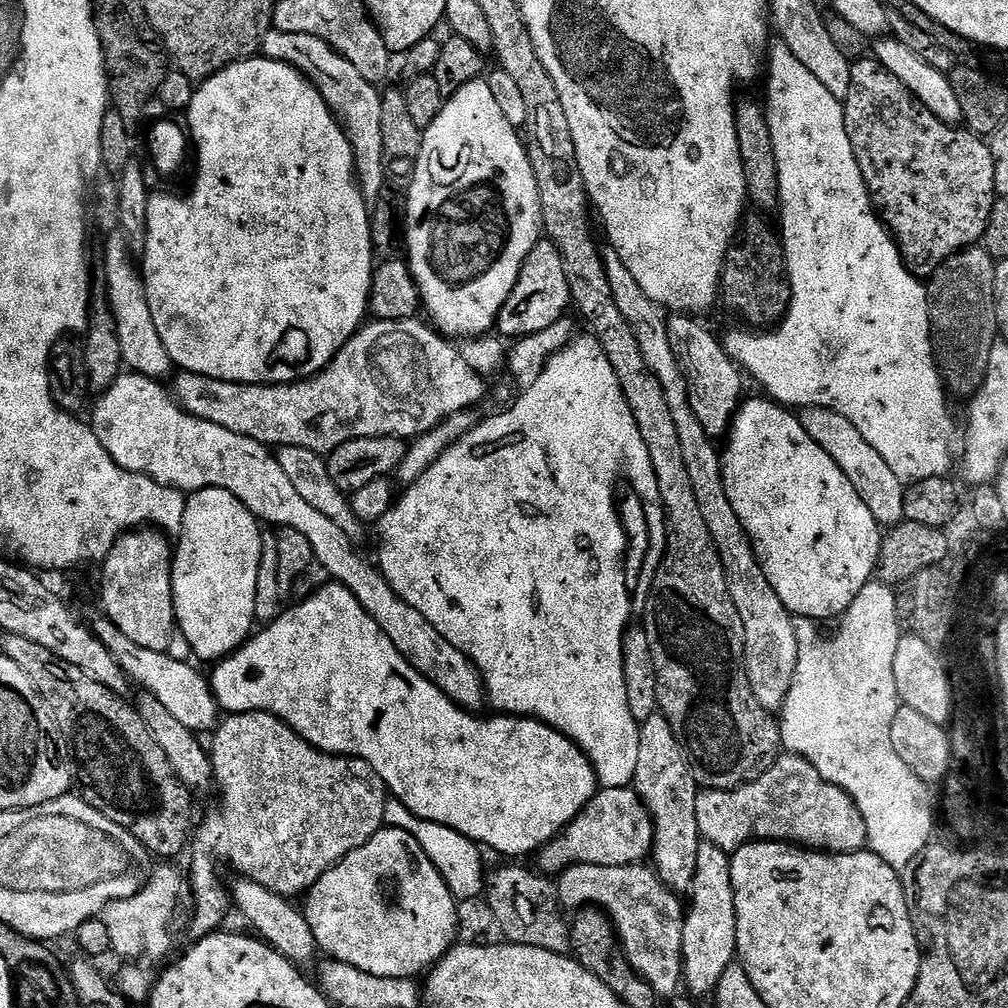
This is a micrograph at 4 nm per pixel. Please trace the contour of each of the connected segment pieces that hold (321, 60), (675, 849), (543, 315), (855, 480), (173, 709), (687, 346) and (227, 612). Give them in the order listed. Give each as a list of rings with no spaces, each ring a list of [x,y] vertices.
[[[273,26],[262,38],[260,47],[263,59],[274,62],[286,62],[294,66],[303,76],[308,79],[322,94],[322,98],[328,103],[328,108],[336,116],[337,122],[348,136],[350,146],[354,150],[356,159],[356,180],[360,183],[360,193],[364,195],[364,201],[374,206],[381,196],[385,195],[384,176],[386,180],[386,157],[384,155],[384,139],[382,138],[382,102],[384,97],[381,89],[377,85],[366,82],[362,74],[358,74],[358,69],[354,67],[354,62],[350,62],[330,46],[330,42],[322,42],[322,38],[314,38],[314,34],[290,34],[290,30],[278,30]]]
[[[657,715],[654,724],[664,732],[655,732],[651,723],[640,724],[638,770],[634,787],[652,816],[654,842],[651,859],[660,881],[677,894],[688,894],[692,890],[692,879],[698,866],[698,850],[702,843],[695,813],[698,785],[692,774],[692,765],[688,763],[688,755],[684,753],[684,747],[674,730],[668,727],[668,719]]]
[[[542,238],[530,250],[522,270],[518,274],[518,282],[514,282],[514,290],[510,290],[510,298],[502,306],[500,316],[496,320],[496,328],[501,337],[533,336],[546,326],[554,326],[554,322],[565,319],[567,308],[572,304],[570,282],[566,278],[566,266],[562,266],[562,258],[552,241]]]
[[[829,408],[803,409],[799,418],[806,434],[810,434],[810,438],[814,438],[814,442],[818,442],[818,446],[822,446],[822,450],[826,450],[834,462],[838,462],[838,470],[850,478],[850,486],[858,490],[858,498],[866,502],[866,507],[870,509],[870,514],[874,514],[877,522],[888,530],[903,524],[905,481],[900,480],[898,474],[886,466],[886,458],[882,458],[882,454],[878,454],[878,450],[874,450],[866,438],[862,438],[862,430],[858,430],[850,418],[842,418],[842,414]]]
[[[99,619],[91,621],[90,627],[96,633],[97,639],[104,643],[106,650],[110,650],[110,654],[120,663],[120,669],[129,681],[136,683],[137,680],[148,691],[145,693],[151,699],[162,702],[162,706],[166,706],[166,710],[170,710],[170,714],[174,714],[174,718],[178,718],[178,722],[182,722],[182,726],[186,726],[191,732],[211,733],[221,723],[222,709],[216,701],[209,677],[205,673],[203,676],[198,669],[175,660],[168,652],[146,650],[130,642],[130,638],[126,638],[126,634],[122,634],[122,630],[118,630],[118,626],[114,626],[112,620]]]
[[[688,314],[669,315],[670,346],[674,346],[674,354],[686,374],[686,382],[692,390],[690,406],[697,415],[702,430],[706,430],[706,434],[710,437],[724,438],[732,427],[732,420],[745,395],[743,394],[745,377],[738,365],[728,356],[728,351],[724,349],[718,336],[715,336],[710,329],[703,328],[696,320],[699,319]]]
[[[203,488],[197,492],[191,493],[186,499],[186,514],[184,521],[178,533],[178,539],[174,544],[174,555],[172,558],[172,601],[174,602],[174,610],[176,611],[176,627],[179,635],[184,635],[186,643],[192,647],[192,652],[200,660],[212,660],[211,662],[219,662],[226,656],[231,656],[243,646],[246,641],[253,635],[254,627],[257,623],[256,611],[254,610],[254,594],[258,590],[258,566],[262,558],[262,528],[258,523],[252,511],[245,504],[238,502],[238,498],[234,494],[230,494],[230,490],[222,490],[221,488]]]

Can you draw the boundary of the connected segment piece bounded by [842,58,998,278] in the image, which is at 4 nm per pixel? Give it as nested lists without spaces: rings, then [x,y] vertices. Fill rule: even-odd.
[[[875,58],[857,60],[850,70],[850,94],[842,102],[846,134],[862,170],[868,197],[880,220],[900,246],[904,265],[913,276],[931,277],[963,248],[979,245],[984,238],[990,210],[998,199],[994,182],[994,154],[975,132],[934,118],[894,74],[884,71]]]

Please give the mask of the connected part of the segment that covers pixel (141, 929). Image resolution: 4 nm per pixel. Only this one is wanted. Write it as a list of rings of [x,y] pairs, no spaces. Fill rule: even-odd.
[[[164,862],[161,868],[153,867],[143,888],[129,900],[119,900],[108,905],[102,913],[106,930],[110,930],[112,952],[120,955],[124,962],[140,962],[144,960],[160,960],[172,948],[172,923],[176,920],[176,911],[180,908],[184,896],[186,900],[186,876],[176,868],[171,868],[171,863]]]

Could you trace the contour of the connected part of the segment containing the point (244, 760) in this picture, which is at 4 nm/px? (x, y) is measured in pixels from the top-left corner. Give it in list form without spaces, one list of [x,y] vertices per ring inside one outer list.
[[[238,712],[229,715],[215,729],[212,738],[212,744],[210,743],[212,775],[218,792],[220,788],[220,805],[205,818],[204,825],[201,828],[199,825],[198,831],[195,833],[194,839],[190,844],[190,853],[192,852],[190,896],[191,899],[192,896],[196,899],[196,909],[192,912],[192,932],[194,934],[193,937],[196,938],[208,936],[212,932],[217,931],[223,925],[220,923],[223,922],[228,908],[230,912],[230,896],[226,891],[226,884],[224,888],[223,882],[220,881],[220,872],[216,869],[216,860],[229,860],[234,867],[240,868],[239,875],[241,877],[258,882],[270,889],[271,892],[278,893],[279,896],[296,898],[299,892],[301,895],[307,893],[308,889],[313,888],[318,882],[318,878],[322,878],[322,874],[329,872],[343,856],[349,856],[351,852],[358,850],[366,842],[370,842],[370,838],[374,838],[374,834],[385,827],[384,805],[390,799],[390,793],[384,780],[365,760],[357,760],[354,756],[332,756],[328,752],[319,752],[317,748],[310,746],[310,742],[303,740],[291,726],[286,722],[282,722],[278,717],[271,716],[269,712]]]

